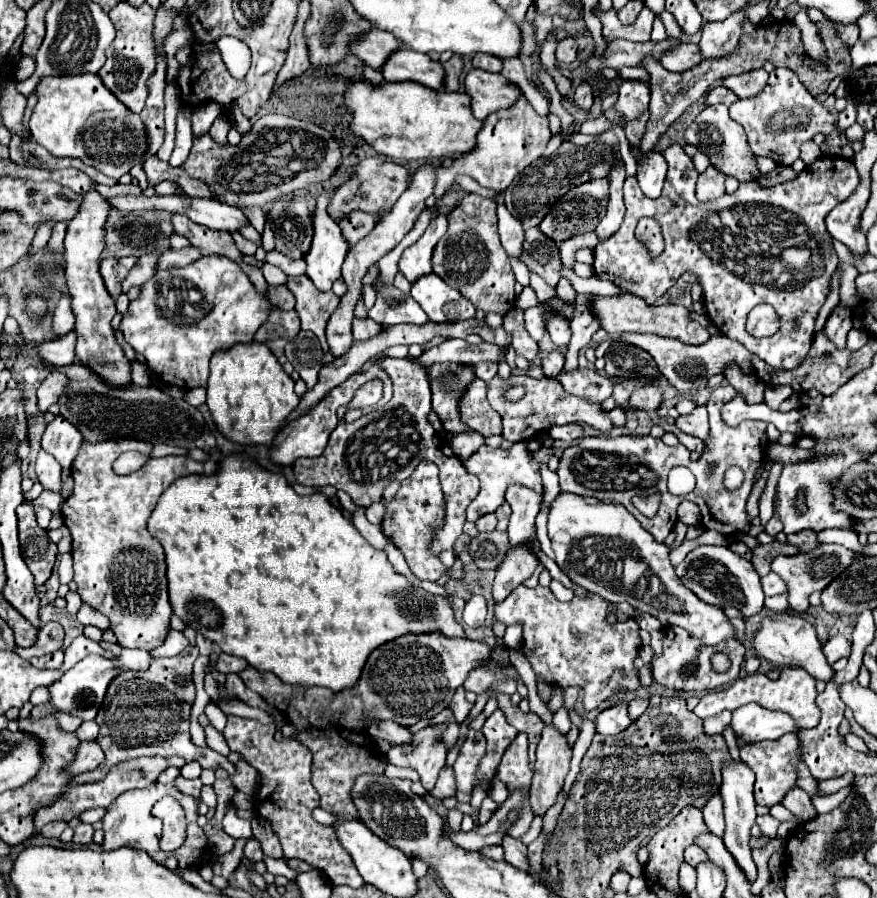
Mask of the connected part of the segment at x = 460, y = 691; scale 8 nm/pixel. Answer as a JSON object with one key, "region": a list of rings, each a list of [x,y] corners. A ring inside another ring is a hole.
{"region":[[[463,686],[457,688],[449,708],[452,710],[455,720],[461,724],[467,718],[474,704],[467,701],[465,697],[466,690]]]}

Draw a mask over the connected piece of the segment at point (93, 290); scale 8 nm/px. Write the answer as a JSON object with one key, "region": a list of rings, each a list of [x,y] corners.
{"region":[[[89,191],[85,195],[85,209],[77,213],[77,219],[73,219],[67,225],[67,237],[65,237],[65,277],[67,277],[67,287],[71,293],[71,307],[75,313],[75,335],[77,335],[77,345],[75,345],[75,355],[81,365],[89,367],[95,375],[99,375],[103,381],[107,381],[111,387],[127,387],[131,385],[131,365],[121,349],[121,345],[115,339],[115,331],[111,327],[111,319],[115,315],[115,301],[105,289],[105,281],[99,273],[99,259],[101,251],[105,247],[105,221],[107,221],[109,209],[105,209],[105,199],[97,191]]]}

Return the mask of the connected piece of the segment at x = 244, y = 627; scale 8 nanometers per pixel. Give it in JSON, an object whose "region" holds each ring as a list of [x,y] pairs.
{"region":[[[231,455],[221,465],[213,477],[181,477],[177,479],[161,497],[155,511],[149,517],[149,533],[157,537],[165,549],[167,561],[167,577],[169,577],[169,599],[173,605],[173,613],[179,615],[189,627],[201,633],[205,639],[217,643],[223,653],[235,655],[247,661],[247,665],[255,667],[259,673],[273,673],[283,683],[291,687],[329,687],[333,693],[351,689],[357,685],[363,665],[371,651],[375,651],[385,641],[393,641],[407,633],[441,633],[445,637],[465,637],[463,627],[455,621],[453,607],[445,595],[431,595],[419,587],[413,587],[405,575],[395,573],[387,555],[375,547],[371,547],[361,533],[347,521],[337,507],[329,503],[329,499],[321,493],[299,497],[291,485],[287,485],[283,475],[273,475],[247,457]]]}

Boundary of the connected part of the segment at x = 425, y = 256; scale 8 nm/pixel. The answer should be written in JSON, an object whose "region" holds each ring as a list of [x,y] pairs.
{"region":[[[439,215],[439,217],[431,219],[429,227],[419,237],[419,241],[415,241],[413,245],[409,245],[403,251],[403,255],[399,259],[399,271],[407,277],[409,283],[415,283],[423,275],[429,275],[431,273],[433,245],[443,237],[445,229],[447,229],[447,217],[441,217]]]}

